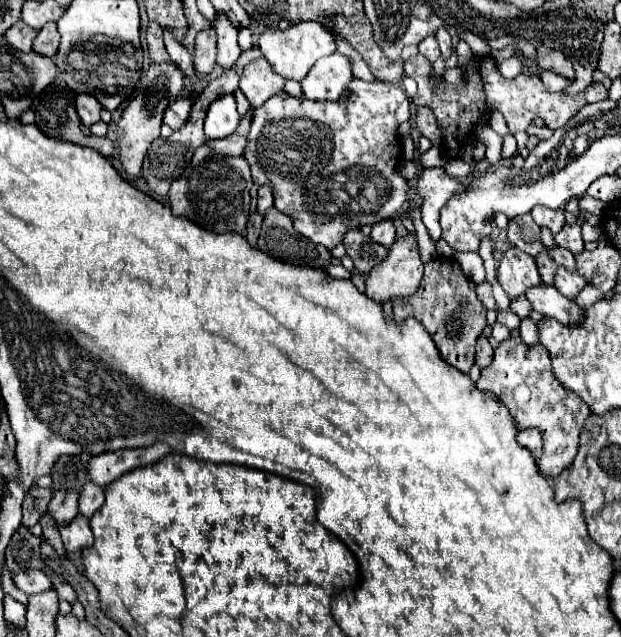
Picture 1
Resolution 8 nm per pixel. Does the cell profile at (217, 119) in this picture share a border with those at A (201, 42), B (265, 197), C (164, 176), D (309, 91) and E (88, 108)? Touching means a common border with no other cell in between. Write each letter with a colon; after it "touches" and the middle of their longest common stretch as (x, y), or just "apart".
A: apart
B: apart
C: touches (203, 124)
D: apart
E: apart

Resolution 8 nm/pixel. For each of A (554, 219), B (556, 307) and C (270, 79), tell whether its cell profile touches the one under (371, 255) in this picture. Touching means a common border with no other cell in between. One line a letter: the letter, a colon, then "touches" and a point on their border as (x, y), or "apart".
A: apart
B: apart
C: apart

